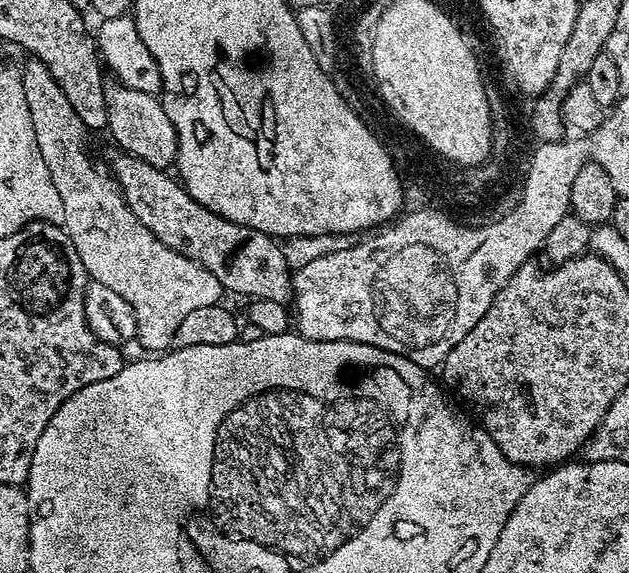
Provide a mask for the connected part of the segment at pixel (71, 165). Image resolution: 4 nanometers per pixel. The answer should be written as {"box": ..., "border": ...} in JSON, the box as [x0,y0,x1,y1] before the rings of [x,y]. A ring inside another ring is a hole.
{"box":[19,59,223,354],"border":[[[26,59],[25,69],[20,69],[19,75],[23,82],[23,94],[27,98],[27,106],[31,110],[31,126],[35,130],[35,142],[39,146],[39,154],[43,154],[43,162],[47,162],[47,170],[51,174],[51,182],[55,182],[55,190],[59,190],[59,202],[63,202],[63,227],[79,258],[85,267],[85,273],[90,280],[103,282],[103,286],[115,290],[135,310],[135,326],[137,338],[143,342],[146,353],[161,354],[172,345],[175,332],[182,325],[187,314],[194,313],[203,306],[211,306],[222,299],[223,289],[211,270],[203,270],[199,262],[191,262],[191,258],[183,258],[183,254],[175,254],[127,206],[121,187],[113,179],[108,163],[100,164],[89,153],[89,140],[85,123],[75,114],[75,106],[67,102],[67,94],[55,82],[51,70],[42,60]]]}

